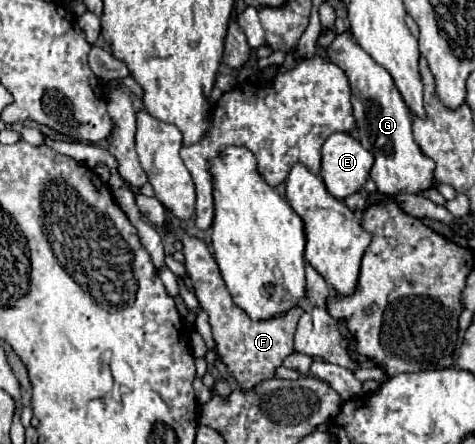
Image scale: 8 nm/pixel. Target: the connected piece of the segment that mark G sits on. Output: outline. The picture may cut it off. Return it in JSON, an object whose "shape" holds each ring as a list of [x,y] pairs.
{"shape":[[[347,30],[327,46],[327,60],[339,64],[349,78],[351,84],[351,104],[353,116],[357,120],[359,142],[375,156],[375,164],[371,168],[371,178],[377,184],[377,190],[383,194],[409,192],[415,194],[419,190],[427,190],[433,182],[435,162],[421,152],[411,132],[411,116],[399,94],[391,74],[379,66],[353,38]]]}

